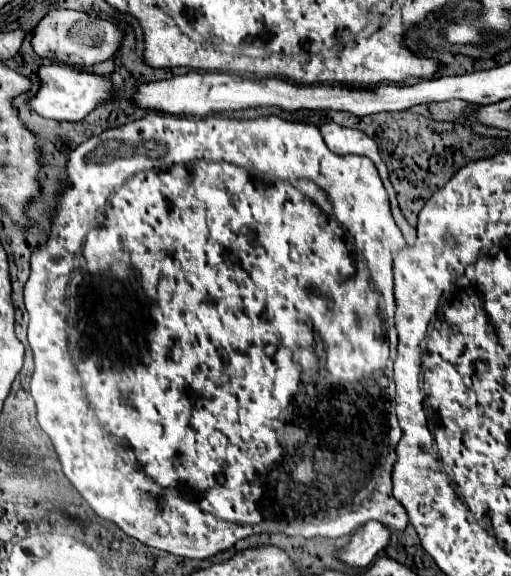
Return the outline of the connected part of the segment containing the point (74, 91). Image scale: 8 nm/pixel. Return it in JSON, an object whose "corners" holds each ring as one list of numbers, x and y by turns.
{"corners":[[64,64,40,66,38,78,40,78,40,88,34,96,30,96,28,106,42,118,52,118,52,120,70,120,70,122,82,120,88,112,92,112,98,106,100,100,106,100,112,90,108,78,90,72,78,72]]}

